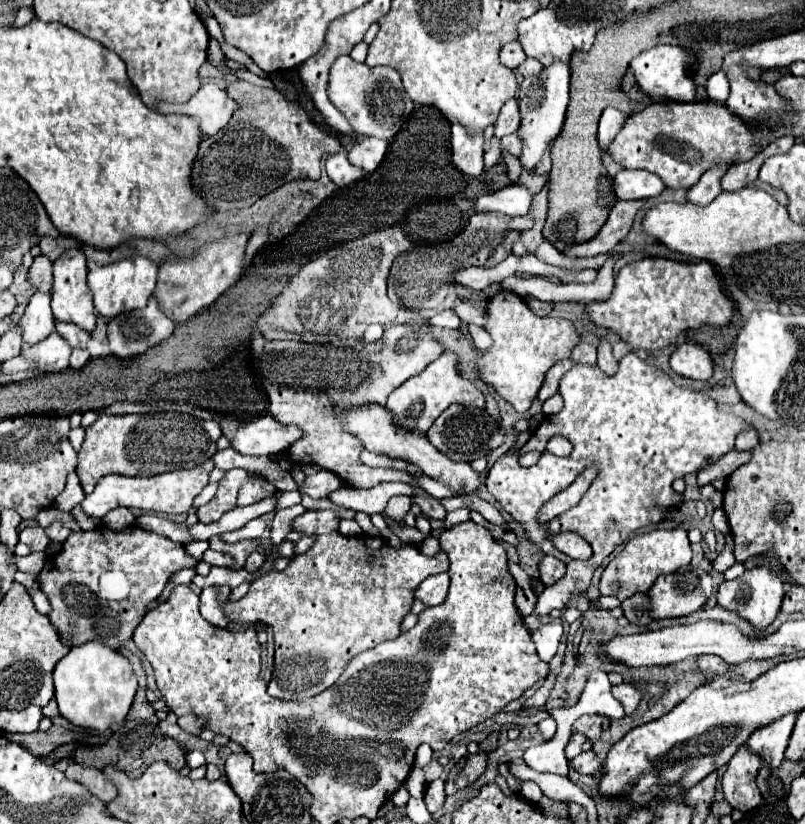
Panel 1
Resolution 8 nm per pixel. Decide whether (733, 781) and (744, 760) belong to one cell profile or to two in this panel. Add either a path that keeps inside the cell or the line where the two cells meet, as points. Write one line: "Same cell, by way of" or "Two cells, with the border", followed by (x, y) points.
Same cell, by way of (732, 775)

